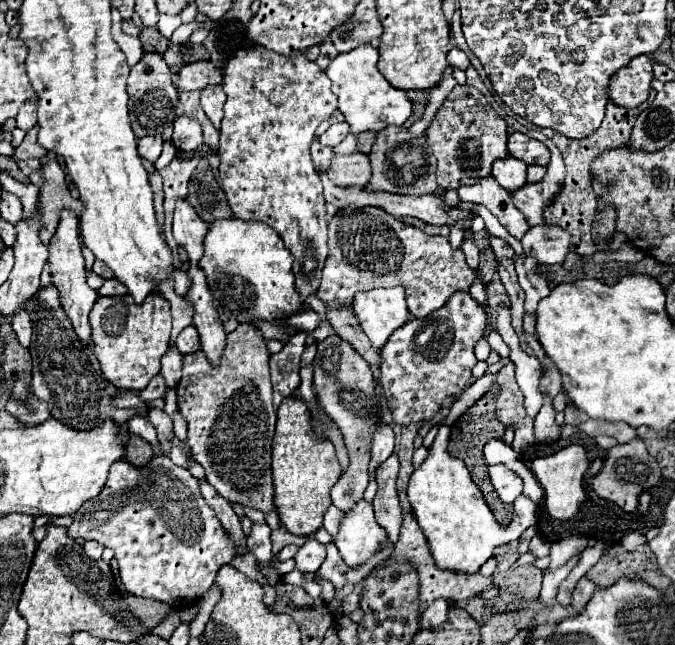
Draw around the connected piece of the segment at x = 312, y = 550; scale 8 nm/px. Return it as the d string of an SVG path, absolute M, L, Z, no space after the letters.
M309 539L303 547L299 547L299 551L295 555L295 563L301 573L317 571L321 567L323 559L325 559L325 545L315 539Z

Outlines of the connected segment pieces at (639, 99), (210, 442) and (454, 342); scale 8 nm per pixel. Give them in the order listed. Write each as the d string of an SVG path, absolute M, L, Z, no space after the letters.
M639 55L631 59L631 63L619 73L615 73L609 81L609 99L619 107L639 107L651 91L651 59L647 55Z
M239 323L237 329L227 335L227 347L223 349L219 365L213 365L203 351L183 355L183 377L177 383L177 405L187 421L187 443L191 445L193 459L205 469L207 483L229 503L253 507L261 513L273 513L275 489L271 475L271 443L277 413L271 401L269 351L263 335L257 331L259 329L251 323Z
M455 291L449 301L433 311L427 319L411 319L395 329L381 349L381 387L383 399L399 427L411 423L427 423L439 409L443 399L465 389L475 367L475 343L485 337L487 311L467 291Z

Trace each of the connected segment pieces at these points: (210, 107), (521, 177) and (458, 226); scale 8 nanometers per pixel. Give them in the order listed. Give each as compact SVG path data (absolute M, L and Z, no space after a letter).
M207 85L199 91L199 95L201 95L201 107L203 107L205 115L219 129L219 123L223 119L223 105L225 105L225 99L227 99L221 85Z
M511 155L505 159L497 159L493 163L493 177L507 191L515 191L523 187L523 183L527 183L527 165Z
M459 219L459 221L455 221L453 225L451 225L451 235L449 235L449 241L455 245L455 247L461 247L461 241L463 241L463 219Z

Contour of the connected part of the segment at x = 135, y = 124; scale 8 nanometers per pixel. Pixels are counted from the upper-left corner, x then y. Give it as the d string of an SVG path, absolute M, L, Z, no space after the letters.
M143 53L141 61L131 67L129 79L127 79L127 91L129 91L129 121L133 133L141 139L145 135L161 135L167 125L175 121L175 109L177 109L177 89L171 81L171 71L159 53Z

